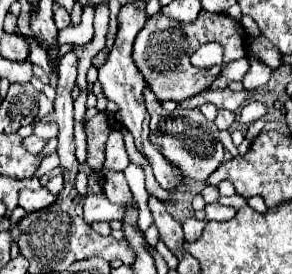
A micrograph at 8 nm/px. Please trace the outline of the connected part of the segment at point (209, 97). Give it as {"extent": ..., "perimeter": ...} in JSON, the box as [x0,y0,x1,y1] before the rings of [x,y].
{"extent":[179,89,249,111],"perimeter":[[[217,89],[217,91],[203,91],[201,95],[195,95],[195,99],[187,99],[179,103],[179,107],[199,107],[203,103],[215,103],[217,109],[231,109],[237,111],[245,99],[249,97],[249,91],[233,93],[231,89]]]}

